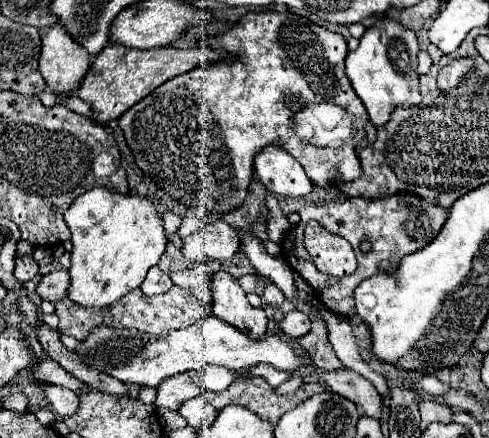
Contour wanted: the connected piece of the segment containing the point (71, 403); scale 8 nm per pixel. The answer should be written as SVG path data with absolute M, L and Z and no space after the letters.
M44 384L42 390L46 392L54 412L62 418L70 416L70 414L76 414L78 412L78 396L68 390L68 388L60 388L60 386L52 386L52 384Z

